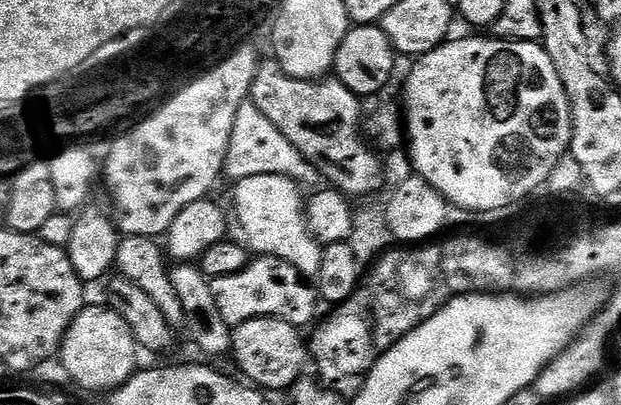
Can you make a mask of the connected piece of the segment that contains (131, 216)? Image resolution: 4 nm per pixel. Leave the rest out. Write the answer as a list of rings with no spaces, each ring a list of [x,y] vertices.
[[[246,45],[237,50],[222,63],[198,75],[192,83],[180,88],[149,116],[136,124],[132,131],[125,132],[116,140],[117,143],[103,159],[103,183],[109,186],[109,195],[113,198],[112,218],[122,236],[148,235],[161,237],[179,217],[187,205],[206,198],[209,190],[222,178],[227,157],[227,145],[231,141],[231,125],[235,125],[235,113],[239,113],[239,105],[249,99],[249,90],[259,66],[259,58]]]

